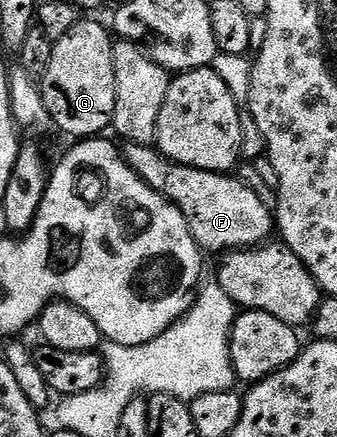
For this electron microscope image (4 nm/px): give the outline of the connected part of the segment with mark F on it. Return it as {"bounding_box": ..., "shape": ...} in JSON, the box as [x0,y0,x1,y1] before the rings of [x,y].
{"bounding_box":[122,143,273,254],"shape":[[[125,143],[122,155],[146,186],[158,190],[158,194],[182,210],[194,242],[205,253],[223,254],[229,250],[255,248],[271,237],[268,235],[273,235],[273,209],[264,205],[263,198],[250,185],[235,180],[235,175],[182,166],[166,159],[150,144]]]}

